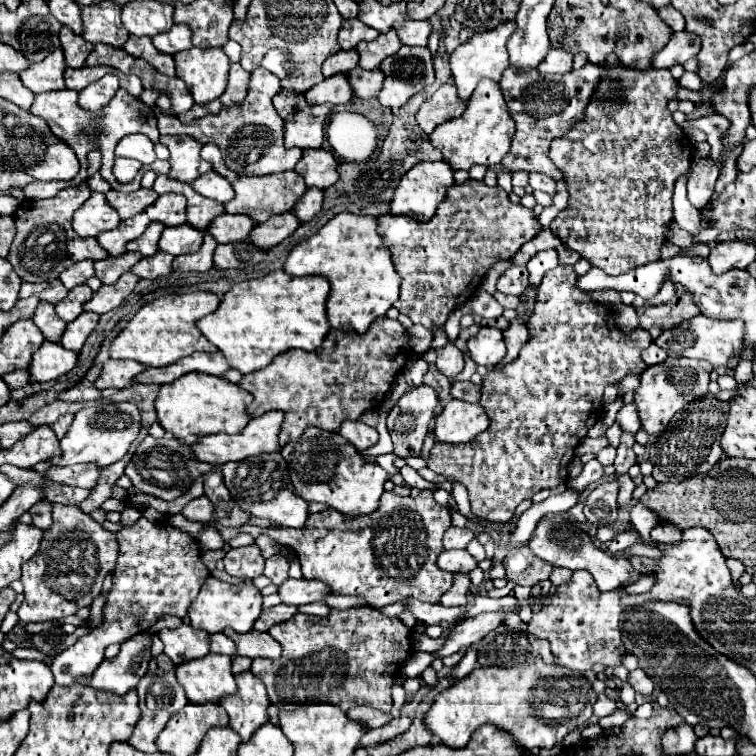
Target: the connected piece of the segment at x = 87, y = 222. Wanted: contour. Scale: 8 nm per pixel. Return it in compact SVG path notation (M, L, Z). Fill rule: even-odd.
M93 192L93 196L73 214L73 230L79 236L97 236L105 230L117 228L121 218L115 208L109 208L105 194Z

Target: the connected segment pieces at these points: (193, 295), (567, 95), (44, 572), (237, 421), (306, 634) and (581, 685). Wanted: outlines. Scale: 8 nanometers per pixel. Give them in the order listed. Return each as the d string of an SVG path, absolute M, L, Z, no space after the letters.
M189 292L189 294L167 294L145 304L123 332L111 342L111 358L115 360L137 360L145 366L169 366L193 352L215 352L217 348L205 340L197 330L195 322L219 306L219 296L213 292Z
M585 64L581 70L573 70L569 74L549 74L541 76L537 72L529 72L529 76L517 76L513 68L505 70L501 78L501 88L505 100L509 104L509 112L513 112L513 120L517 124L515 138L511 142L511 150L501 162L505 170L517 172L543 172L555 180L561 180L563 174L549 160L549 146L553 138L563 136L573 128L585 114L585 108L601 82L601 66Z
M53 506L53 524L43 530L43 540L35 556L23 564L21 582L25 588L25 600L17 612L19 620L45 622L77 614L83 606L101 594L101 586L107 574L113 572L119 554L115 532L105 530L79 506Z
M189 372L183 378L177 378L171 384L161 386L161 392L155 400L155 410L159 424L175 438L187 438L189 434L219 434L219 432L241 432L251 420L247 406L253 402L249 392L241 390L239 384L233 384L225 378L211 374Z
M370 606L331 610L325 618L297 612L291 620L271 626L269 634L283 646L283 654L277 660L255 658L251 672L263 680L271 704L275 704L279 710L293 710L307 704L337 704L349 710L351 706L367 704L377 710L389 712L395 672L399 672L405 660L413 656L411 628L407 628L399 618L386 616Z
M537 660L515 668L475 668L437 696L423 722L431 734L451 748L465 746L479 726L493 724L509 732L527 752L539 752L541 748L553 748L571 730L585 724L593 716L595 700L591 682L583 674Z

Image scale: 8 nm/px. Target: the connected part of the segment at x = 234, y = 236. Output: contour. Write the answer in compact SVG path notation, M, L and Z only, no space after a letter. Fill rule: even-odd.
M221 214L209 226L209 232L215 236L217 242L229 244L245 240L253 230L253 220L245 214Z

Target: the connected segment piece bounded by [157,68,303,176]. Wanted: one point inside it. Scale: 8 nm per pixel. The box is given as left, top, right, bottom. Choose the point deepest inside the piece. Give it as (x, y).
(250, 135)

